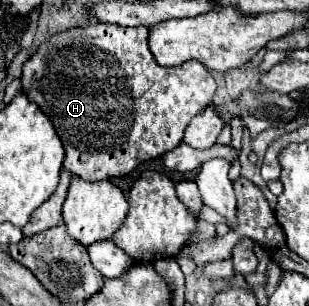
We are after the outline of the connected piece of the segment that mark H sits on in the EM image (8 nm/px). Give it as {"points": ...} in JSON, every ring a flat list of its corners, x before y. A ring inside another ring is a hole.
{"points":[[99,23,69,29,41,43,37,53,23,65,21,91,51,119,65,147,63,167,85,181,125,177,139,163,175,149,189,121,213,101,217,85,209,71,199,61,187,61,179,67,157,65,147,45,147,33,147,27]]}

